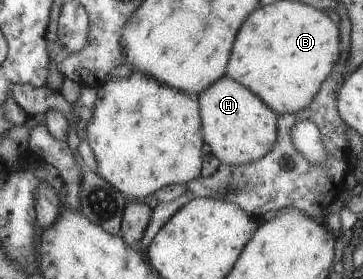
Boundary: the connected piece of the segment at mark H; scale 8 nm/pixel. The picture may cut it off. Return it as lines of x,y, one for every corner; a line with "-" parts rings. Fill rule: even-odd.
223,76
209,84
201,94
198,94
199,118
201,122
201,136
211,154
219,160
220,164
229,166
247,165
259,158
263,158
267,152
271,151
276,138
276,113
265,106
251,90
243,88
235,80

